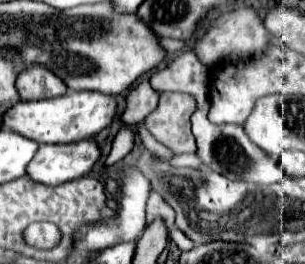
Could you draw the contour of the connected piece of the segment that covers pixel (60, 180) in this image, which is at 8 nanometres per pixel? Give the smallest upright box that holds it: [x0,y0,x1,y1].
[28,138,100,186]

